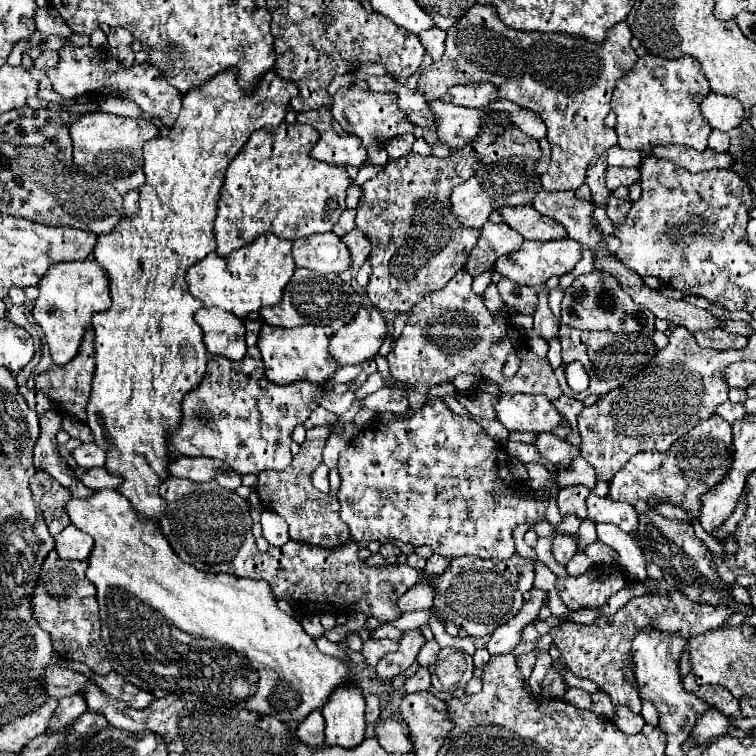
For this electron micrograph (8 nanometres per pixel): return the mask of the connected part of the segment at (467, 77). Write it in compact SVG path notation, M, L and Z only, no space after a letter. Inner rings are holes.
M475 3L447 31L445 55L441 61L423 69L419 91L429 101L435 101L459 83L493 83L499 89L499 99L509 99L533 111L547 125L551 163L541 175L543 189L577 189L585 183L587 163L599 151L617 145L617 133L605 127L603 119L611 111L609 101L617 81L637 61L637 53L629 45L631 37L625 21L609 28L605 41L599 45L563 33L515 31L501 23L495 7Z

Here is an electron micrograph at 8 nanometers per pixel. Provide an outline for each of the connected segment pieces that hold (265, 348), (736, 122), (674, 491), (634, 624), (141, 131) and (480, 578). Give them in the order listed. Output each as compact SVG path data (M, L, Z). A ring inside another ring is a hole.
M263 325L257 347L263 355L267 379L271 379L271 383L277 385L287 385L303 379L311 383L325 383L329 375L335 373L335 369L339 367L339 363L335 363L333 355L329 353L331 335L333 333L329 331L329 327L321 327L321 325L301 325L293 329Z
M709 93L701 101L701 113L713 129L719 129L725 133L739 127L745 119L745 111L737 99L717 95L717 93Z
M713 415L693 427L693 431L683 435L683 439L677 439L669 451L645 451L633 455L627 465L613 477L609 491L611 499L635 503L639 499L645 501L651 495L669 497L671 503L683 507L685 511L691 511L693 515L699 515L699 497L713 489L729 471L729 465L733 461L731 439L731 425L719 415Z
M679 591L669 593L667 597L661 595L641 595L629 599L629 603L619 609L615 615L609 617L599 617L593 625L577 625L573 621L563 621L557 627L551 629L553 643L559 647L565 665L583 679L591 679L597 683L599 689L603 689L615 707L625 705L629 707L635 715L641 715L641 699L639 693L633 685L629 685L623 679L623 669L631 667L633 669L633 659L631 659L631 639L635 637L637 631L649 629L651 623L653 627L669 633L681 633L685 639L691 635L701 635L705 631L717 629L723 625L731 615L735 613L733 607L719 605L711 607L707 603L695 603L681 595Z
M97 111L97 113L85 113L77 117L69 127L69 135L73 139L75 165L83 167L91 175L101 175L103 181L107 181L121 195L125 195L127 191L139 189L145 183L141 149L145 141L159 135L159 129L143 117L129 119L129 117L117 117L117 115Z
M517 553L511 559L475 559L459 557L445 569L443 575L427 577L435 589L435 609L441 611L445 621L455 623L459 629L465 629L473 637L491 635L495 627L507 623L523 607L523 593L533 587L535 579L535 561L519 557Z

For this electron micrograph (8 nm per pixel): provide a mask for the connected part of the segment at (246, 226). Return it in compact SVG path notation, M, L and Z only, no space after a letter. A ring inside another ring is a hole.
M281 123L277 127L263 127L251 135L247 145L239 151L239 155L229 163L225 173L225 183L221 187L221 197L217 201L217 217L215 217L215 241L217 253L229 255L231 251L255 241L257 235L275 233L281 239L299 239L305 235L327 233L339 221L339 215L345 209L345 191L351 183L361 185L361 179L351 181L345 173L345 167L333 167L329 163L317 161L309 155L311 147L319 141L319 131L311 125L301 123Z

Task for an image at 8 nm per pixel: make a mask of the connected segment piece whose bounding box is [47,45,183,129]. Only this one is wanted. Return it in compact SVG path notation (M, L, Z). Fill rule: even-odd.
M91 45L87 47L63 47L59 51L61 61L47 71L47 77L51 79L53 89L65 97L65 99L75 99L79 95L101 95L101 97L121 97L121 99L131 99L135 101L147 117L157 117L161 125L173 127L179 109L181 109L181 93L171 87L165 77L149 63L143 65L133 65L131 69L125 69L115 61L111 55L101 55L99 49L93 49Z

